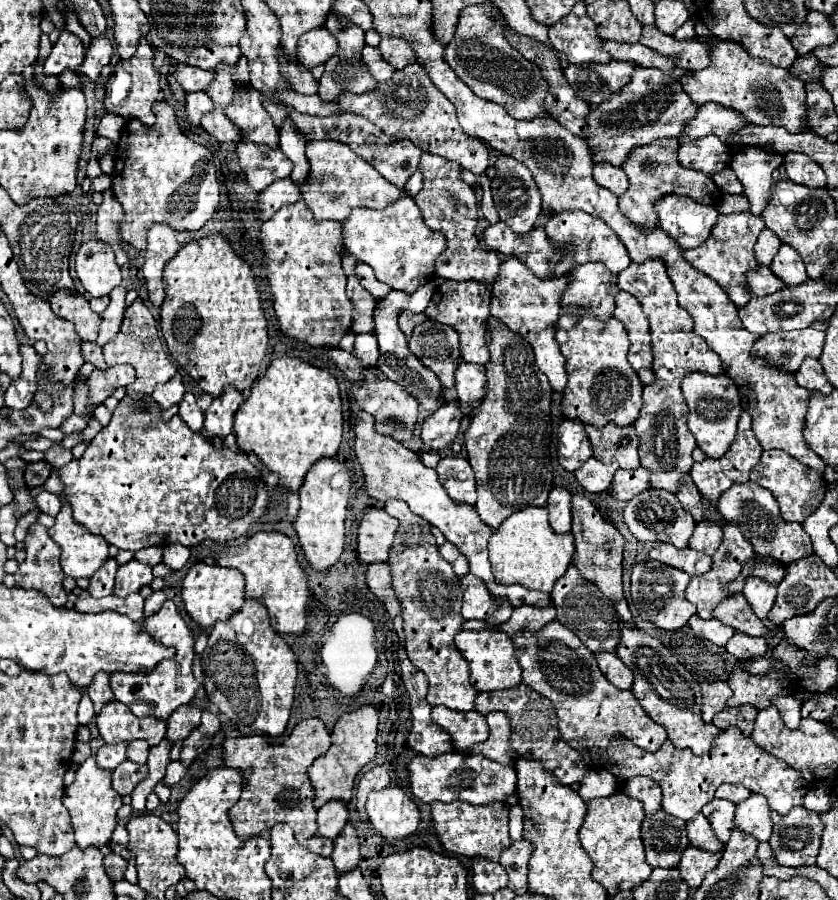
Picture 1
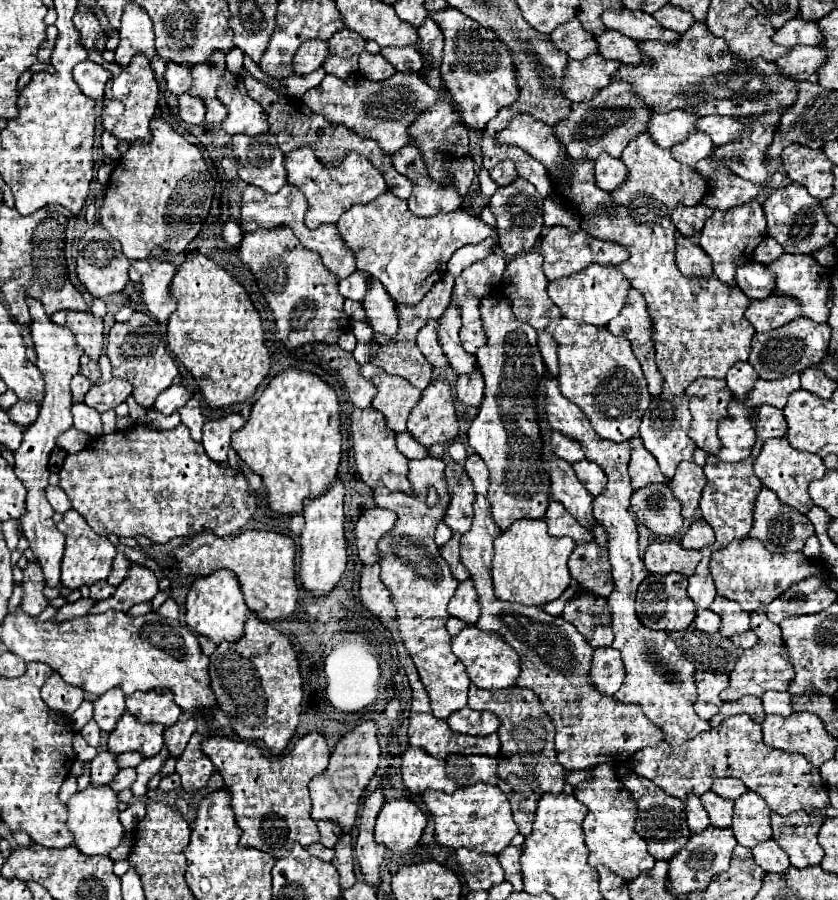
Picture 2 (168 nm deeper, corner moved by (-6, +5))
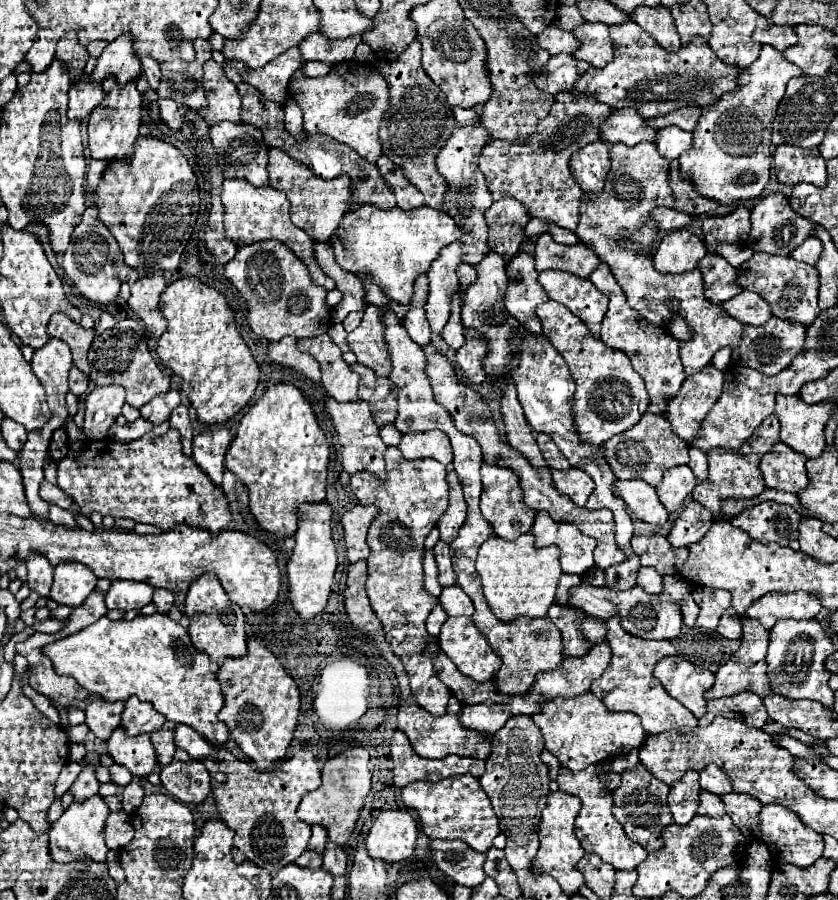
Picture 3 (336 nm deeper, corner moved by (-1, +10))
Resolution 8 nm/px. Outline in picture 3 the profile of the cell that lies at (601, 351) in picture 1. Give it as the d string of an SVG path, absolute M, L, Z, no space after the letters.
M555 301L539 305L535 313L543 325L543 335L563 355L575 377L577 389L573 395L571 413L579 439L583 443L603 445L613 435L619 435L635 425L649 407L649 397L643 379L635 373L629 357L625 357L625 353L621 351L609 349L607 345L603 345L603 341L595 339L579 317L571 315L567 307Z

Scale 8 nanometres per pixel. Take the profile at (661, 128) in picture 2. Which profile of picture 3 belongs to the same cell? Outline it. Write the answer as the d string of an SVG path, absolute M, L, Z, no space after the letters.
M613 109L599 127L599 133L607 143L621 141L627 147L633 147L641 141L655 141L657 131L651 129L635 109Z

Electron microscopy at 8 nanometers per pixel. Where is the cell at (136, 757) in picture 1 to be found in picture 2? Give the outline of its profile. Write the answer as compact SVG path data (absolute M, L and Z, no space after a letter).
M124 752L118 756L118 766L120 768L132 768L132 766L136 768L142 760L144 758L140 758L140 754L136 754L136 752Z

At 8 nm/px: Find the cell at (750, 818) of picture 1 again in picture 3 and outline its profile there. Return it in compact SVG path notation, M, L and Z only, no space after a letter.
M727 793L721 795L721 801L725 803L725 813L733 819L733 823L741 829L747 841L759 839L759 811L761 803L745 793Z

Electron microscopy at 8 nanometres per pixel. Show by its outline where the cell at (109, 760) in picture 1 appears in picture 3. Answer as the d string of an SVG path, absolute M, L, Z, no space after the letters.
M85 763L83 771L79 773L79 777L75 779L75 783L71 785L69 793L73 795L73 801L85 801L93 795L99 793L99 781L95 779L95 773L93 773L93 767L91 763Z

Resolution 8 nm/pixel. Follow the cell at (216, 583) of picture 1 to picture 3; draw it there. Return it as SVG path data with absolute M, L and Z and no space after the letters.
M213 573L199 577L191 583L185 603L185 615L189 617L189 637L199 653L207 653L209 659L217 665L223 663L227 657L243 657L247 651L247 637L245 637L245 615L239 605L231 603L219 581Z

